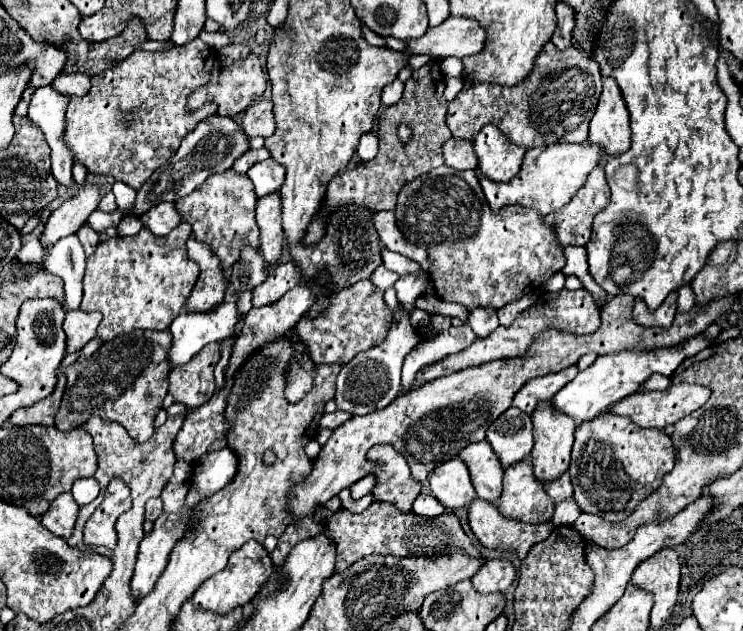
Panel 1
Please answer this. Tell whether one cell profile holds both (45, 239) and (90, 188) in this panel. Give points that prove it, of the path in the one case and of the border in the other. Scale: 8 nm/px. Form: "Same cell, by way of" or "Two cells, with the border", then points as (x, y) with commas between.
Same cell, by way of (70, 213)

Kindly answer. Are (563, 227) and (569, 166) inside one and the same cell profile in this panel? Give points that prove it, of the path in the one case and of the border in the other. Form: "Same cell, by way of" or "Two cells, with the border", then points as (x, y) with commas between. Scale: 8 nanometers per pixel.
Two cells, with the border (543, 217), (546, 214), (550, 214), (550, 212), (557, 212), (568, 204), (574, 197), (574, 194), (584, 186), (594, 168), (604, 164)

